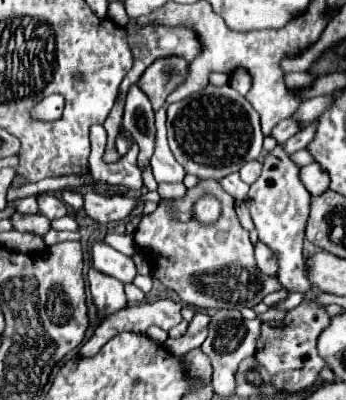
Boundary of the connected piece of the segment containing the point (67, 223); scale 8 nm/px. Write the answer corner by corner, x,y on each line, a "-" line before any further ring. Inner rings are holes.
65,215
65,217
61,217
61,219
51,221
51,227
59,229
59,231
63,231
63,229
67,229
67,231
77,231
77,229
79,229
77,221
75,221
73,217
69,217
69,215

